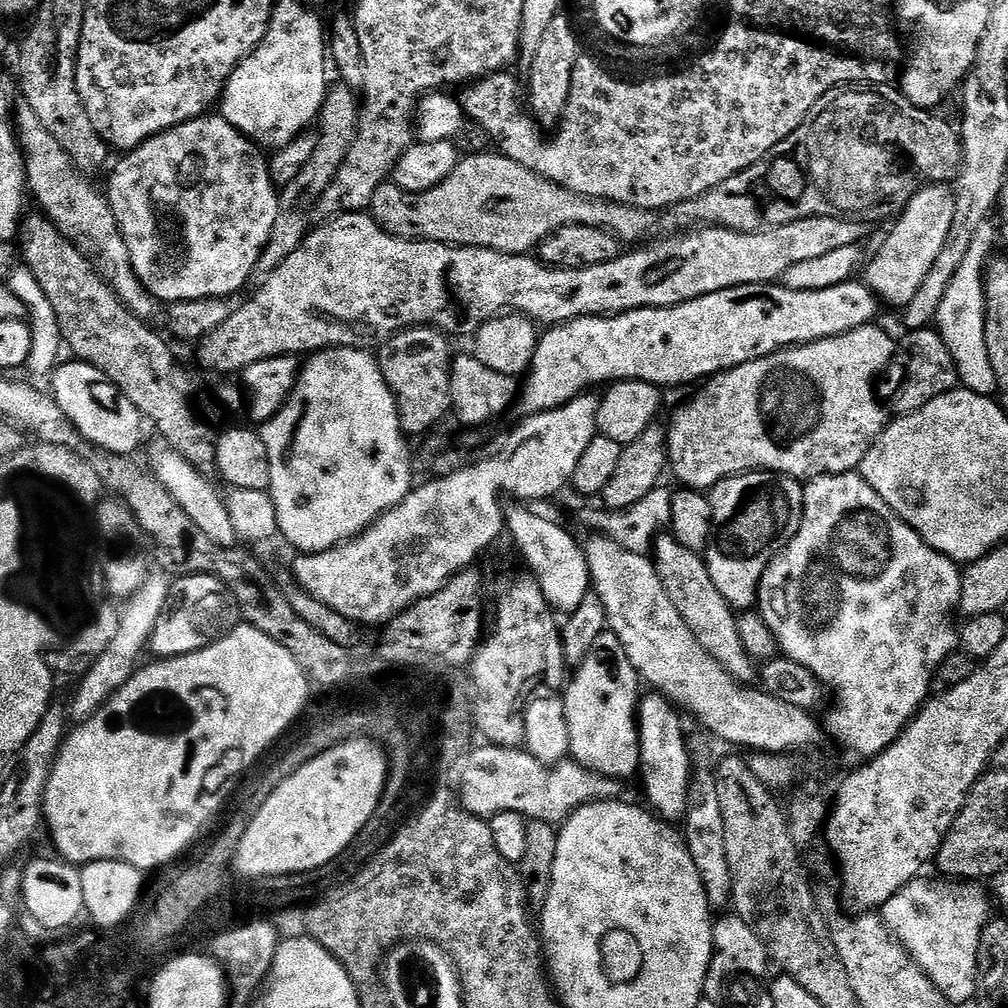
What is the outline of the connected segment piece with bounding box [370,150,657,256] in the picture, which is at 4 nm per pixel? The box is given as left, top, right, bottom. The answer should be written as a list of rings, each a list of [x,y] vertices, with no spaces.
[[[489,150],[476,155],[465,155],[446,179],[425,192],[402,190],[394,182],[378,186],[372,198],[370,215],[391,236],[400,236],[403,240],[433,240],[439,244],[455,244],[461,248],[489,248],[511,256],[523,256],[539,249],[542,241],[551,232],[557,232],[559,228],[565,228],[570,224],[601,228],[614,234],[617,240],[625,245],[636,246],[653,235],[651,232],[656,228],[657,213],[646,208],[635,208],[629,204],[579,196],[550,182],[545,176],[531,172],[526,166],[514,162],[508,156]]]

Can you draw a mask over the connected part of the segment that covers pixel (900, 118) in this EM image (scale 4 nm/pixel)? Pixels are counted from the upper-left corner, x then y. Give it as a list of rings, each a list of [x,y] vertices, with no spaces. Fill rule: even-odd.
[[[866,84],[863,86],[841,86],[832,88],[822,98],[818,98],[818,102],[810,110],[810,114],[806,114],[804,124],[798,126],[798,130],[794,130],[794,134],[790,134],[782,142],[778,142],[778,146],[774,146],[766,155],[758,161],[754,166],[750,166],[746,170],[742,170],[738,174],[734,174],[734,178],[726,178],[726,182],[719,184],[717,188],[711,188],[706,194],[702,194],[698,198],[690,198],[686,202],[678,202],[673,208],[667,209],[663,213],[664,220],[672,227],[672,230],[679,229],[681,226],[715,226],[718,228],[729,228],[735,232],[761,232],[767,228],[777,228],[778,226],[786,226],[790,222],[798,222],[802,218],[814,218],[815,216],[840,216],[844,220],[848,220],[848,184],[854,174],[854,168],[862,168],[860,172],[856,172],[856,188],[858,188],[858,204],[860,208],[870,206],[874,210],[878,210],[878,222],[884,222],[889,216],[895,217],[904,211],[906,205],[911,202],[912,197],[925,186],[944,186],[949,182],[955,181],[960,175],[960,166],[964,162],[964,146],[960,142],[959,131],[955,127],[952,128],[944,120],[938,117],[927,108],[919,108],[914,102],[910,102],[904,97],[903,91],[892,89],[892,86],[883,84]]]

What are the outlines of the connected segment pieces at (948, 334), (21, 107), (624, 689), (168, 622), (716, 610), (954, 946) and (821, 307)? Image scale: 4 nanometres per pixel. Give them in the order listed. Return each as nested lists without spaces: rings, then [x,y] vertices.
[[[991,219],[984,220],[975,232],[966,260],[958,266],[957,273],[950,280],[950,286],[947,287],[934,321],[937,332],[955,358],[961,387],[971,390],[972,393],[991,397],[999,391],[994,368],[990,364],[989,351],[985,346],[984,274],[989,258],[993,255],[991,252],[994,244],[998,242],[998,228],[992,223]]]
[[[26,103],[17,104],[17,108],[16,105],[14,108],[14,127],[28,171],[28,187],[34,200],[36,196],[37,202],[44,207],[43,215],[48,217],[66,238],[72,240],[81,252],[88,253],[91,257],[97,256],[100,259],[99,271],[121,303],[143,321],[151,321],[158,301],[144,289],[142,282],[134,274],[126,242],[118,230],[107,195],[101,189],[99,192],[88,181],[91,179],[73,164],[66,150],[58,146],[58,138],[54,138],[54,134],[50,134],[50,130],[42,126],[42,121],[34,114],[34,110],[30,110]]]
[[[605,634],[594,642],[590,654],[575,665],[576,673],[571,673],[562,692],[566,710],[566,726],[570,726],[570,756],[586,770],[609,776],[611,780],[627,782],[640,771],[640,729],[636,727],[636,709],[642,699],[642,681],[630,666],[622,642],[611,634]]]
[[[181,575],[176,581],[178,581],[177,584],[171,585],[168,603],[154,626],[152,637],[148,639],[147,651],[153,652],[153,657],[156,658],[185,656],[202,650],[206,646],[218,642],[223,636],[227,636],[242,620],[234,596],[218,576]]]
[[[671,534],[656,536],[650,556],[656,565],[658,578],[662,578],[662,586],[666,586],[666,594],[670,594],[670,602],[674,602],[678,614],[682,614],[682,622],[686,622],[686,626],[690,626],[690,630],[702,646],[702,650],[706,650],[706,654],[710,654],[710,658],[714,658],[734,679],[741,682],[751,681],[748,679],[751,676],[753,679],[754,661],[746,654],[742,640],[738,638],[737,613],[728,605],[726,598],[722,598],[722,594],[718,594],[718,586],[714,586],[714,578],[710,578],[710,570],[705,557],[700,552],[692,552],[686,546],[682,546],[682,543],[678,542]]]
[[[924,879],[913,880],[888,899],[880,910],[881,920],[951,1005],[971,1003],[977,988],[979,940],[990,919],[988,898],[976,882]]]
[[[853,278],[847,280],[844,284],[830,286],[829,288],[819,288],[818,290],[794,290],[780,282],[770,284],[747,284],[746,286],[734,286],[726,290],[718,290],[714,294],[706,294],[702,298],[694,298],[685,304],[679,304],[673,308],[639,308],[623,312],[617,316],[579,316],[565,324],[557,324],[549,327],[548,332],[539,337],[536,349],[533,352],[532,362],[527,368],[526,375],[522,380],[522,391],[518,396],[518,408],[520,404],[521,417],[533,416],[546,410],[560,408],[563,404],[569,404],[575,396],[587,393],[592,390],[595,384],[599,386],[607,385],[609,382],[617,380],[641,380],[647,384],[665,386],[664,384],[692,384],[695,380],[703,381],[705,378],[717,376],[719,372],[730,370],[734,366],[742,366],[746,362],[754,362],[754,358],[762,358],[766,354],[774,354],[783,348],[795,348],[802,344],[809,344],[814,340],[830,338],[831,336],[841,336],[842,334],[861,328],[867,324],[873,323],[877,318],[876,311],[882,307],[878,297],[868,289],[868,285],[859,279]]]

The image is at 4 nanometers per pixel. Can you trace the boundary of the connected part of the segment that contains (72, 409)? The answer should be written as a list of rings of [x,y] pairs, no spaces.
[[[73,359],[71,363],[61,363],[52,374],[50,392],[58,406],[90,443],[114,454],[131,457],[140,444],[140,411],[134,406],[134,402],[130,402],[130,398],[120,393],[118,386],[112,384],[110,378],[106,378],[106,374],[102,374],[102,370],[78,359]]]

